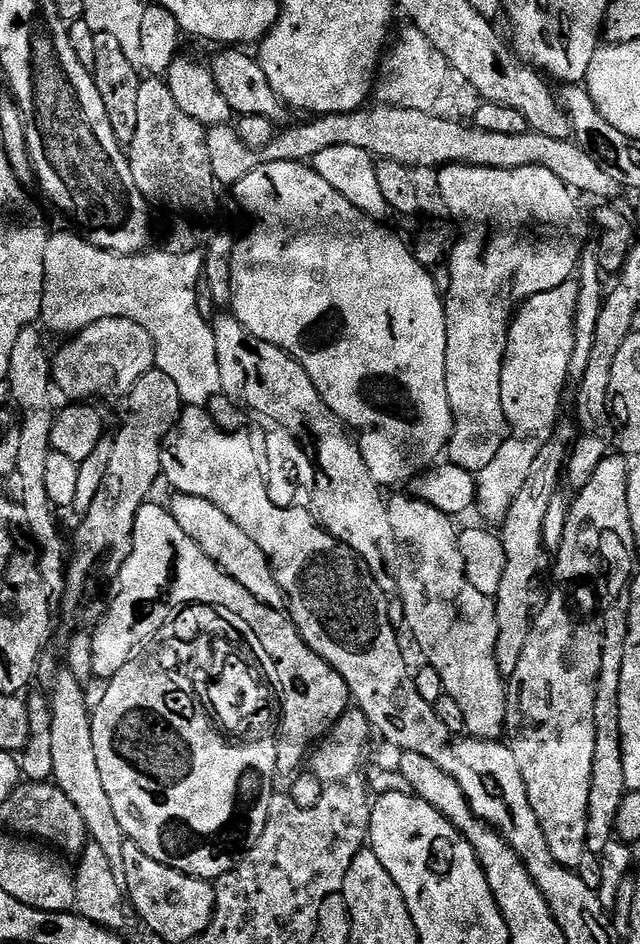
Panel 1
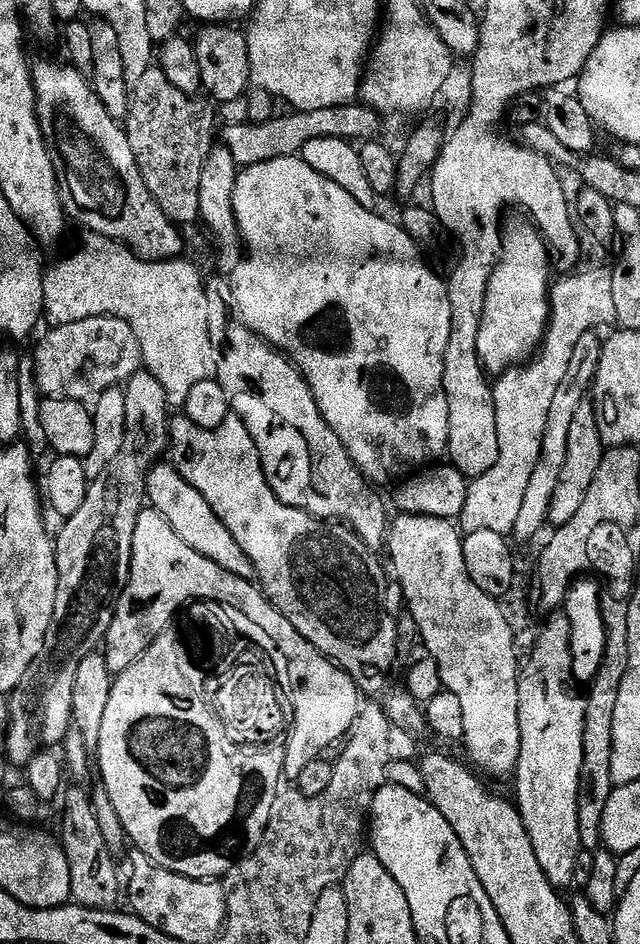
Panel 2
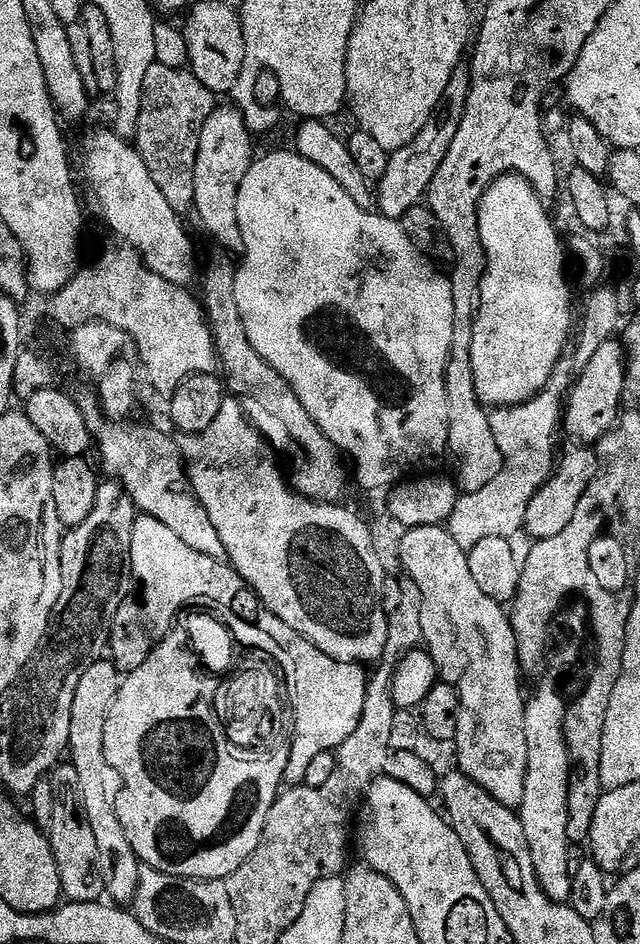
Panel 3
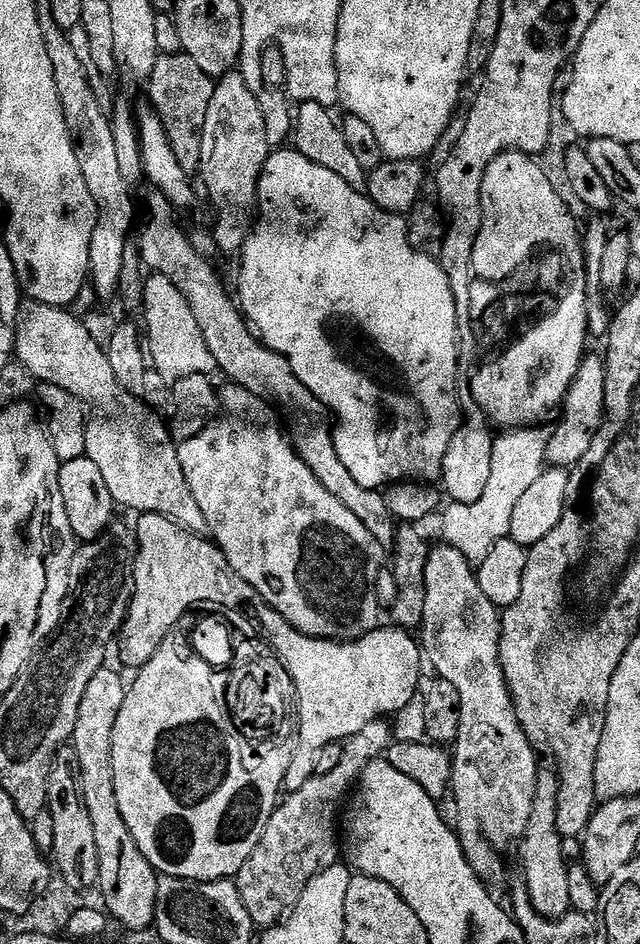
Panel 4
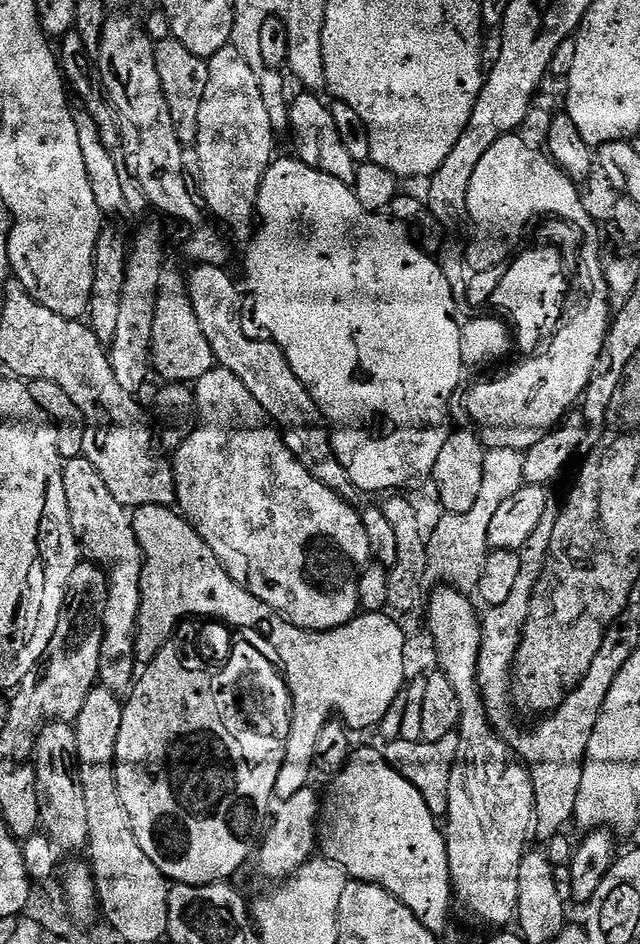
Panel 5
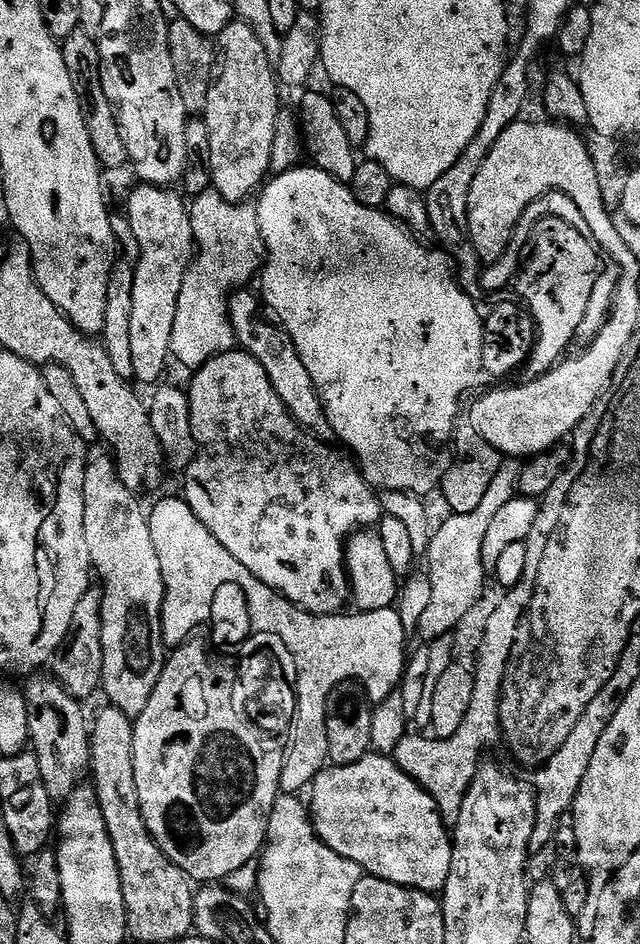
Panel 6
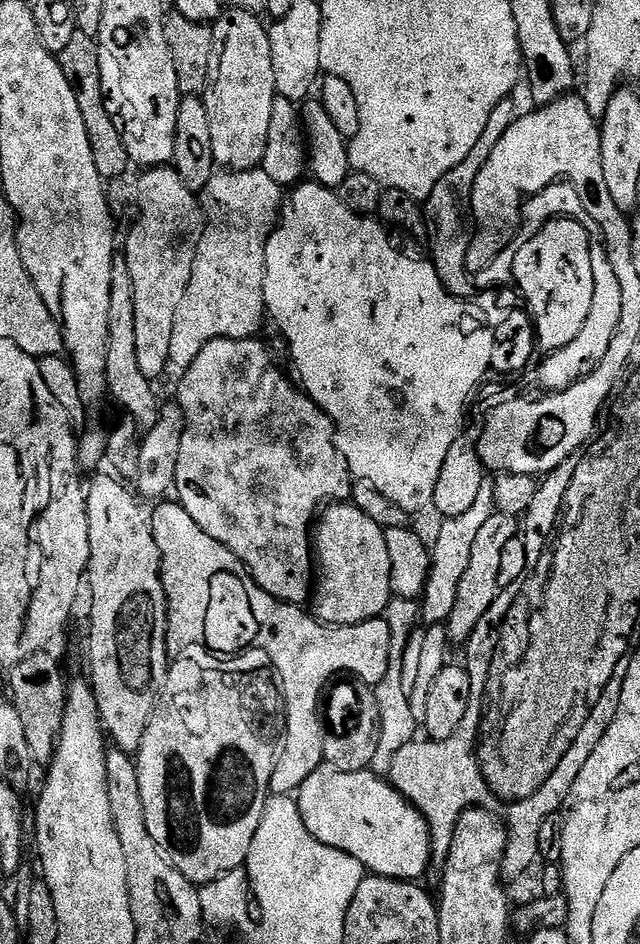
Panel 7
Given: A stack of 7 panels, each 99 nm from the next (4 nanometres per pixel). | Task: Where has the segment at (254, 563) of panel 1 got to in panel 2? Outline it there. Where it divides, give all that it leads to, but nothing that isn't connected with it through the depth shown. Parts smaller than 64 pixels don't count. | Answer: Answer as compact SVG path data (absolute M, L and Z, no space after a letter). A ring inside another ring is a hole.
M157 462L152 465L146 481L146 500L151 511L162 514L162 518L170 522L174 534L178 534L178 538L182 538L186 546L198 550L198 554L210 558L218 566L222 566L222 570L238 578L256 580L256 568L250 558L246 558L246 550L242 550L242 546L234 542L234 534L230 534L230 530L226 530L214 510L210 510L210 502L206 502L206 498L202 498L202 494L198 494L198 490L194 490L194 486L186 482L186 478L178 475L171 463Z

